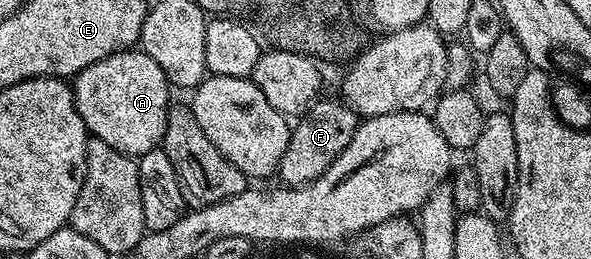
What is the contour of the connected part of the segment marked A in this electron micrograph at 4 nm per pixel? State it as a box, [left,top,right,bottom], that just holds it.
[71,49,171,157]

